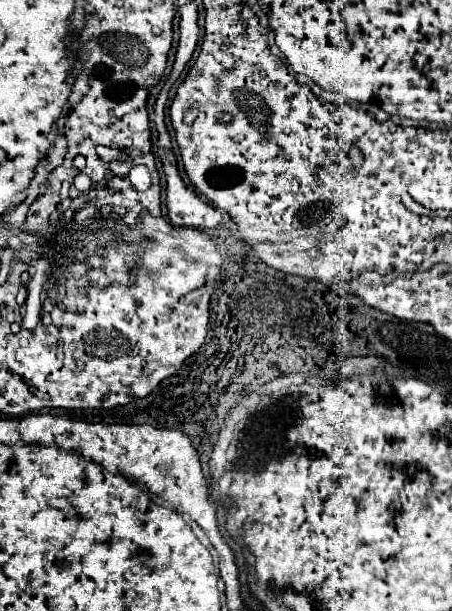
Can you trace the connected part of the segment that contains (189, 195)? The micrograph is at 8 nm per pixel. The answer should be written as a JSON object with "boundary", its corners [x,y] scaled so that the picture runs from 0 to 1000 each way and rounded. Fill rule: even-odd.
{"boundary":[[[352,242],[352,259],[369,291],[369,350],[387,370],[427,370],[427,373],[476,373],[493,344],[471,337],[449,321],[414,311],[405,291],[392,278],[392,262],[378,245]]]}

